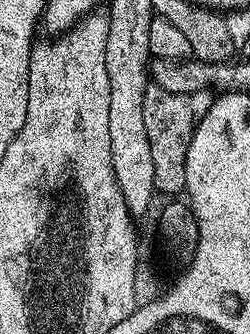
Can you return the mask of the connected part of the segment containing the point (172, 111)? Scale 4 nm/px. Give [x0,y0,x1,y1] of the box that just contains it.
[144,85,196,196]

